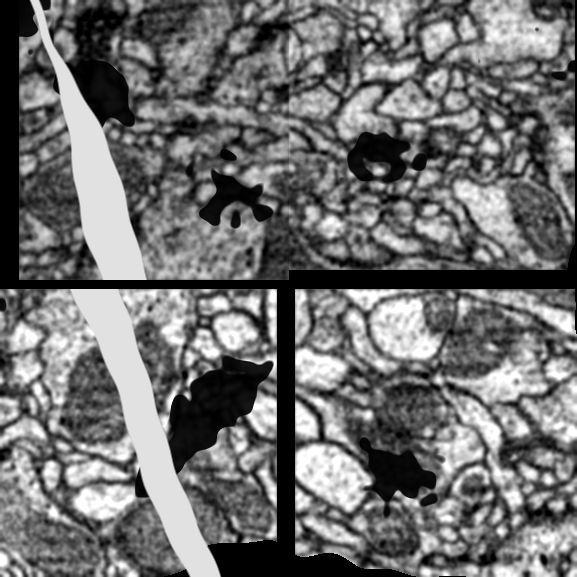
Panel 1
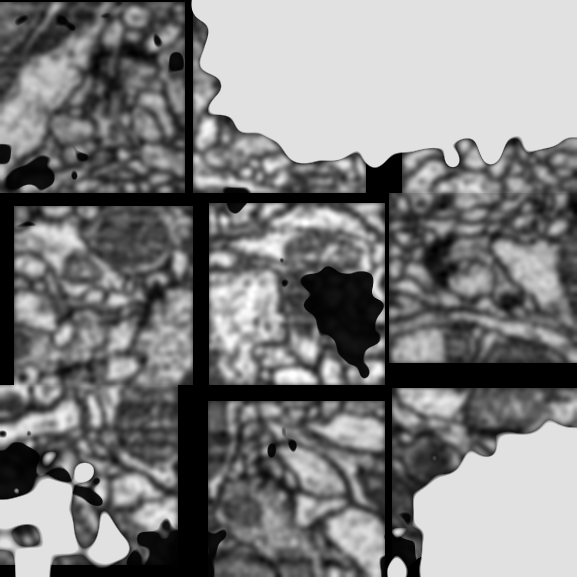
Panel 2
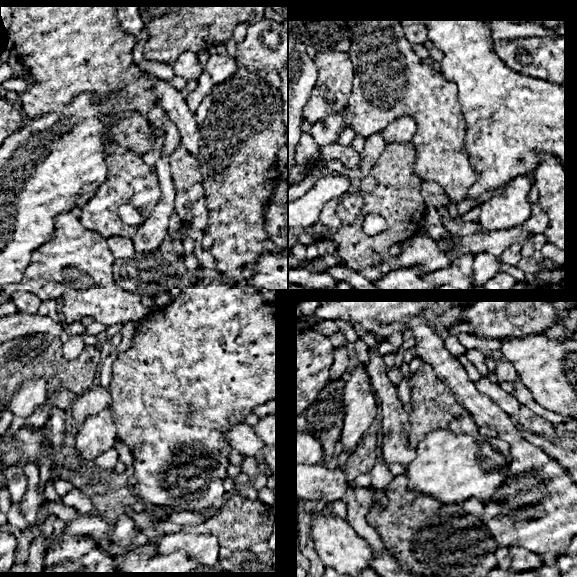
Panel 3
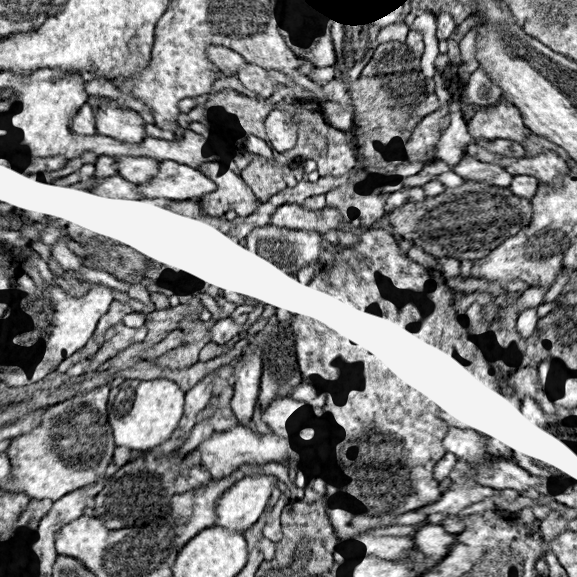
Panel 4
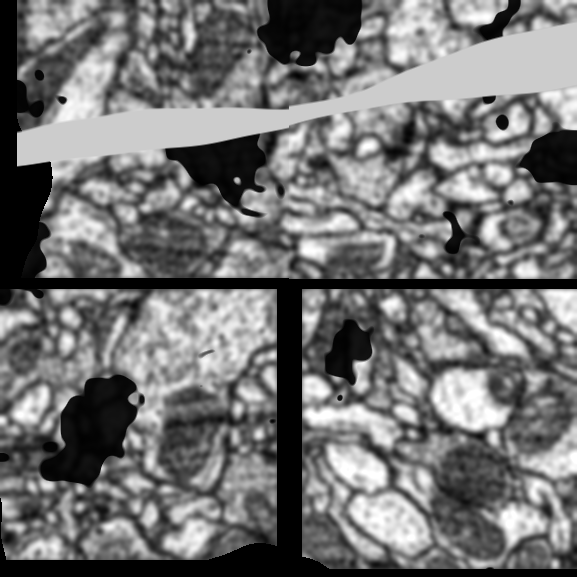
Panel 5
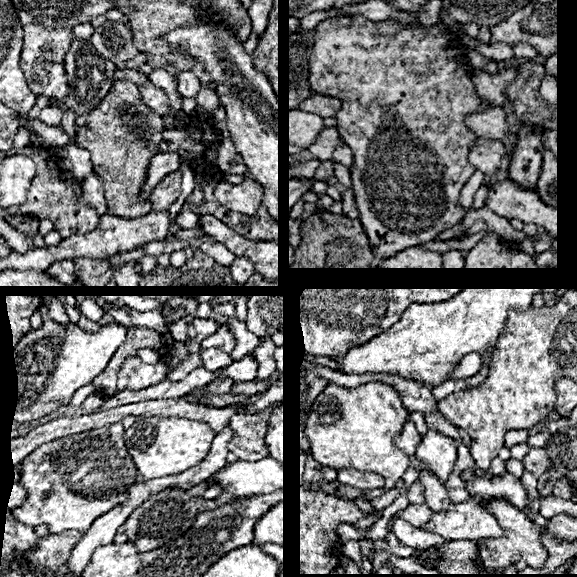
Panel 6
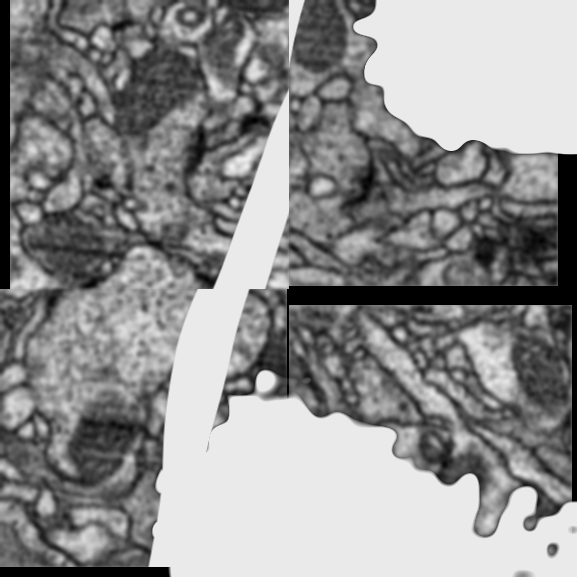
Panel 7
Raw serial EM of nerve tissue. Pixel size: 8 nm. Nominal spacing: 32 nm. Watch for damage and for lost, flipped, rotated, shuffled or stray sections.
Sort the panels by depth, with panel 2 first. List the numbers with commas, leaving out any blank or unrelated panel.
2, 6, 1, 4, 5, 7, 3

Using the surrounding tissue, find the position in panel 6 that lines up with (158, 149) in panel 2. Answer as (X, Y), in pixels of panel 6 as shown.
(153, 215)

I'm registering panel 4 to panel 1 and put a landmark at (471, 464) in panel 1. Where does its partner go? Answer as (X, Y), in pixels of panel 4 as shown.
(70, 558)

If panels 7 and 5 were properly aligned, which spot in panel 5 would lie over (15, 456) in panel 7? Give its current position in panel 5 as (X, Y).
(116, 474)

